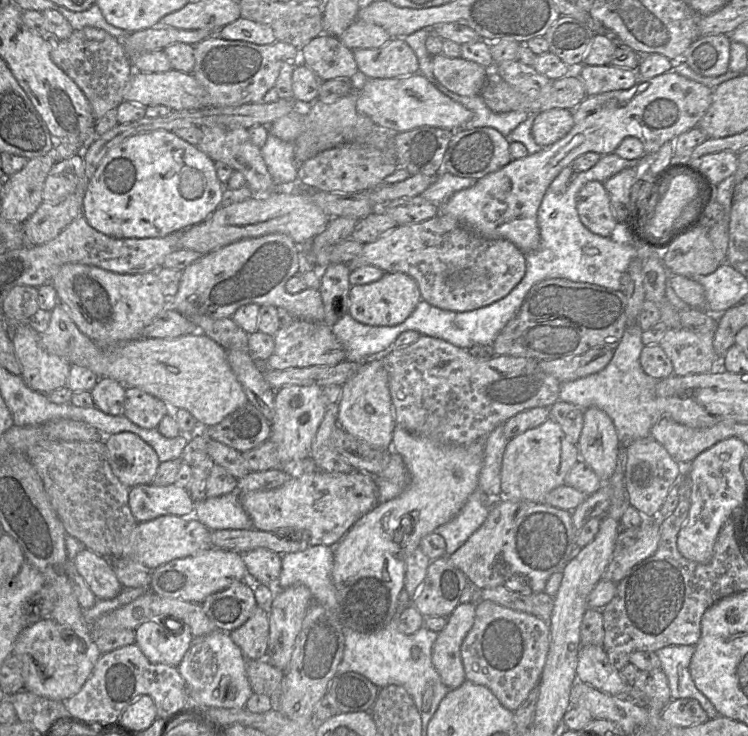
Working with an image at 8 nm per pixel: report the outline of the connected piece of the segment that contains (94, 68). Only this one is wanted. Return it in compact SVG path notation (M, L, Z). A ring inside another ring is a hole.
M95 27L74 30L69 38L63 40L47 37L52 60L83 91L92 107L95 121L125 101L124 93L135 70L121 40Z

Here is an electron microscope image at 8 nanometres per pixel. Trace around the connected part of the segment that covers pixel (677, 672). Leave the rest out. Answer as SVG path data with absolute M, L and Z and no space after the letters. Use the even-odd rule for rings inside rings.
M671 645L657 650L661 669L668 678L673 700L690 698L697 700L709 719L721 716L712 702L696 687L690 674L690 661L695 652L693 645Z

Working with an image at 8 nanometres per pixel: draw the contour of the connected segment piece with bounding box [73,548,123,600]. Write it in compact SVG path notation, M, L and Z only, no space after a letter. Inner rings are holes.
M83 548L73 563L97 599L113 599L122 590L123 586L117 579L108 558Z

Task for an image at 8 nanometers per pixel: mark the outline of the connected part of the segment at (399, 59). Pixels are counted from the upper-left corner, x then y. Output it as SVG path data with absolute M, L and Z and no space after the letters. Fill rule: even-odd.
M402 37L379 48L352 51L358 71L367 78L388 79L419 72L417 56Z

